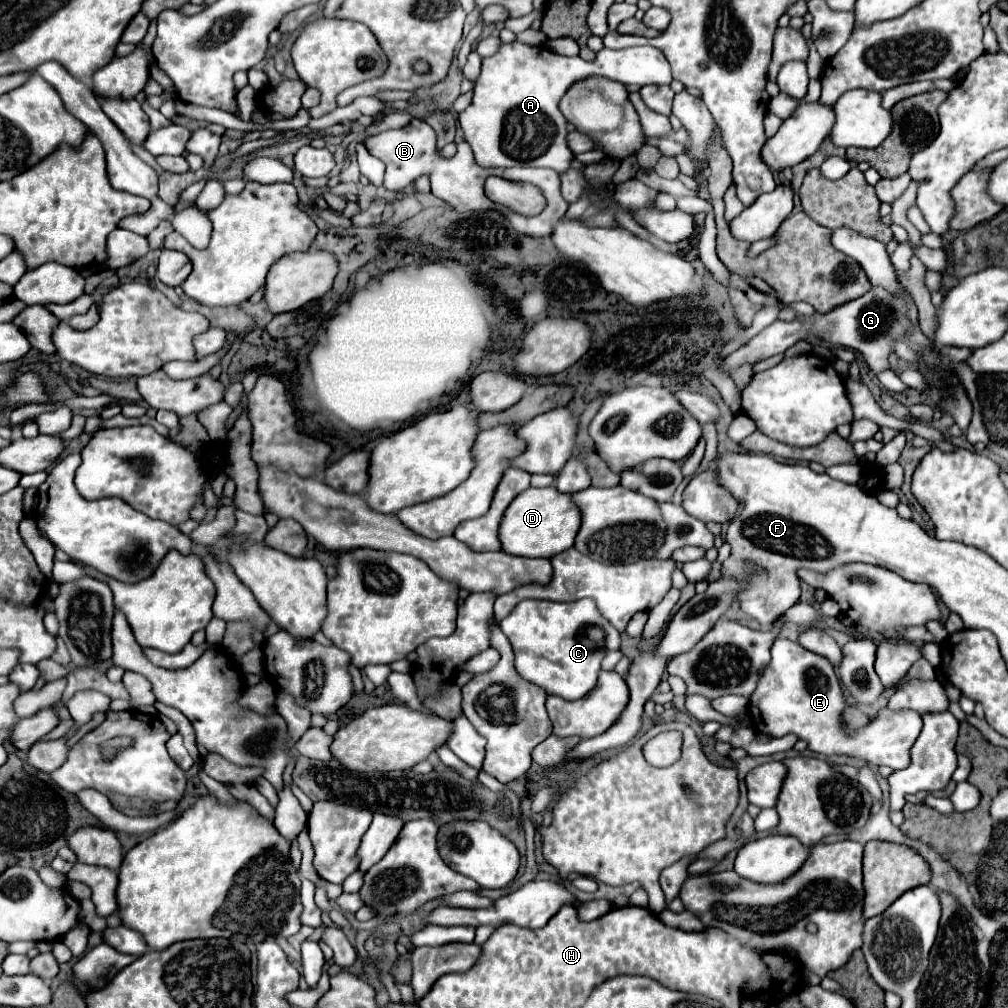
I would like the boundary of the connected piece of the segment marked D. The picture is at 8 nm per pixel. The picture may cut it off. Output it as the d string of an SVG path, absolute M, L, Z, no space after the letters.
M529 487L519 493L503 515L499 539L503 551L521 557L553 557L575 545L575 535L581 527L581 511L569 493L559 493L555 487Z

